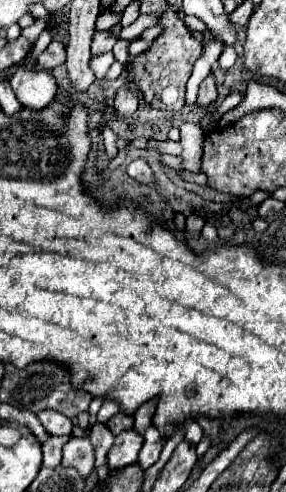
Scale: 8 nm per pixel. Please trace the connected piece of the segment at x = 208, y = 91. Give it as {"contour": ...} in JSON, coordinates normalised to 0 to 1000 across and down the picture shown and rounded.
{"contour":[[[734,150],[706,171],[699,171],[699,187],[692,187],[692,211],[699,215],[727,215],[755,203],[755,167],[748,154]]]}

